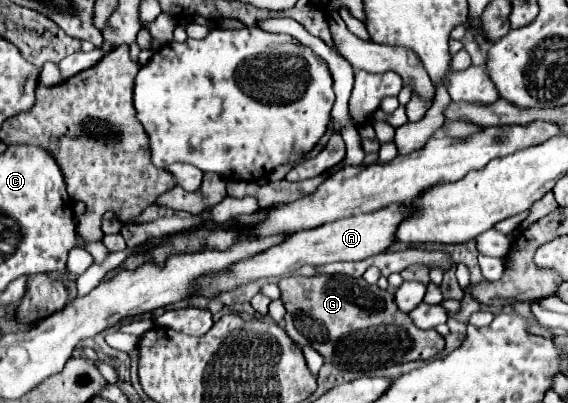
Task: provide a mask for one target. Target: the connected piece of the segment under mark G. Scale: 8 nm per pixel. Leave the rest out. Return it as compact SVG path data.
M288 276L278 282L280 300L286 306L286 326L284 330L298 346L312 346L320 352L328 362L332 362L340 370L376 370L384 366L404 364L412 360L430 360L444 350L444 338L436 330L420 330L412 324L412 318L394 302L394 294L370 286L364 278L348 278L348 276Z

